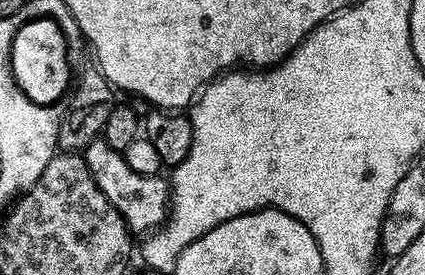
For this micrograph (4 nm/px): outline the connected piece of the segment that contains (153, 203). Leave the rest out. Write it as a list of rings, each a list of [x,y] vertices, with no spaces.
[[[102,139],[89,143],[89,147],[84,149],[81,155],[97,187],[101,187],[101,195],[105,195],[105,199],[109,199],[113,207],[117,207],[132,234],[150,234],[166,222],[169,216],[169,181],[166,176],[137,175],[137,171],[129,167],[123,154],[109,147],[109,143]]]

